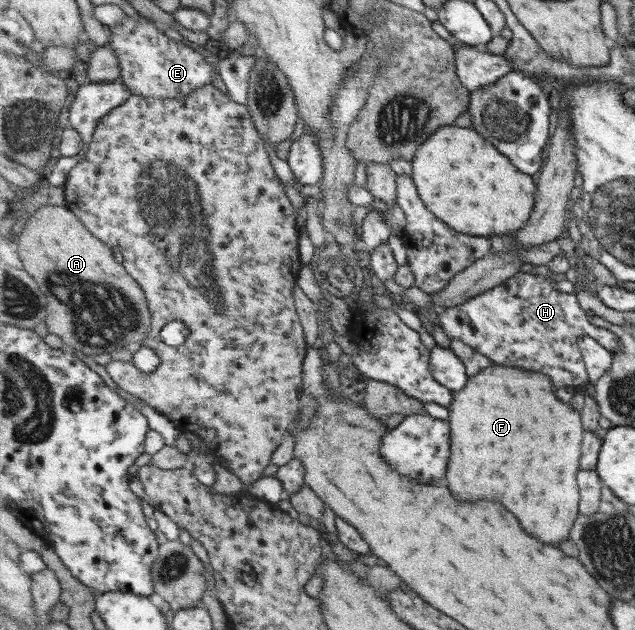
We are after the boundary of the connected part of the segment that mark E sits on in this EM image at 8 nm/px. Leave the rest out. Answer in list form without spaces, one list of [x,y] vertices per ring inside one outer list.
[[[142,16],[125,19],[112,27],[112,38],[107,45],[121,62],[121,80],[133,94],[146,98],[161,98],[172,101],[173,98],[184,98],[191,92],[200,90],[214,82],[216,66],[204,58],[205,48],[194,50],[192,46],[172,40],[160,30],[157,22]]]

